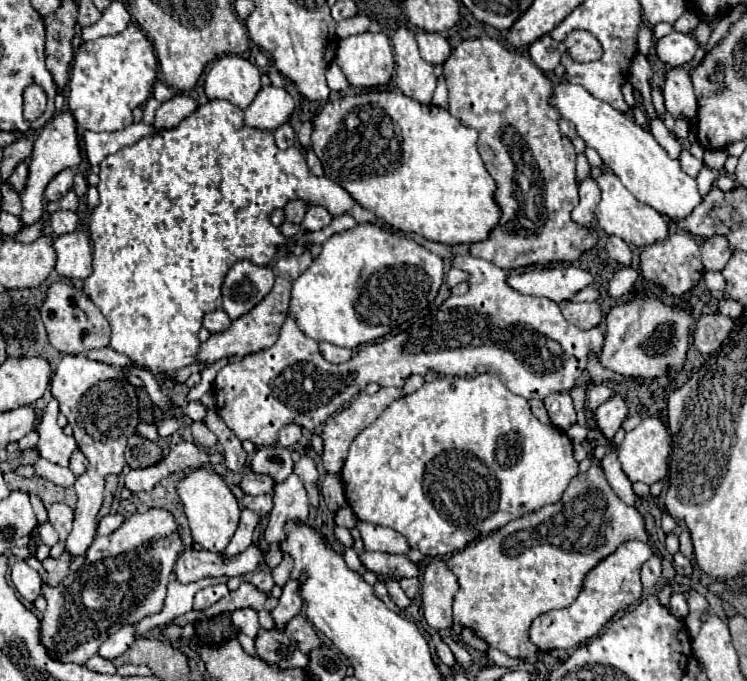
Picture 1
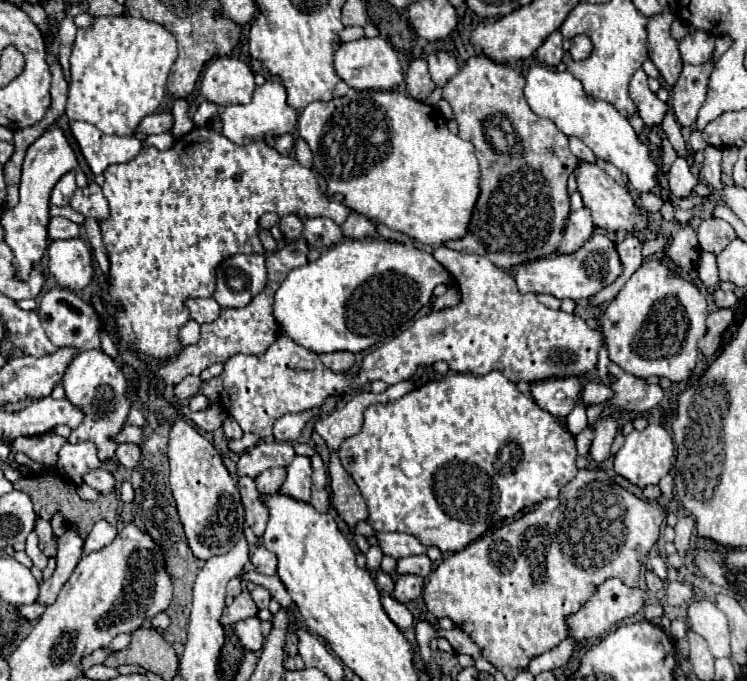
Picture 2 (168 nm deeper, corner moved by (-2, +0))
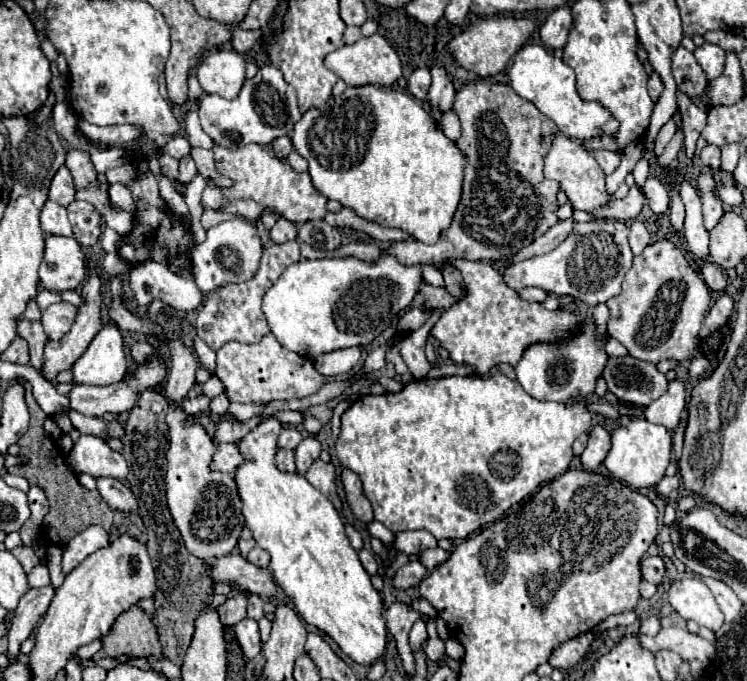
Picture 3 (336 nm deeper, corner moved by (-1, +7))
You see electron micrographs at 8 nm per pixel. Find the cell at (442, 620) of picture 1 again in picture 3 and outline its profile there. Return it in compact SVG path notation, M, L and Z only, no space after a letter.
M419 618L415 624L413 624L409 633L409 644L412 650L421 649L423 644L427 640L427 630L425 630L425 622Z

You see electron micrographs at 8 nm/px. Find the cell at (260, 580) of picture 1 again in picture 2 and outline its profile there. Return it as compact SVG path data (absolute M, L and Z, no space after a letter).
M256 585L252 591L252 599L254 599L254 603L258 605L258 609L264 609L264 607L268 607L268 601L270 601L270 591L266 589L266 587L262 587L262 585Z

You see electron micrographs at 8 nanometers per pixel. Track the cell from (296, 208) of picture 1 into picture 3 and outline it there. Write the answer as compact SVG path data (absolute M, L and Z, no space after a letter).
M279 218L277 224L271 228L269 236L271 236L271 240L273 240L275 244L285 244L285 242L289 242L289 240L295 240L297 228L295 228L293 222L289 222L289 220L285 220L285 218Z

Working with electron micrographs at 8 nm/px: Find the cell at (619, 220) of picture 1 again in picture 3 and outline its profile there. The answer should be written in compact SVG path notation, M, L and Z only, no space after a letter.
M557 132L551 138L551 148L545 156L545 176L559 182L561 190L567 194L567 198L575 210L593 212L595 208L605 206L607 202L613 200L605 192L605 176L603 176L603 170L599 168L599 164L595 162L593 154L587 152L579 140L567 138L561 132Z

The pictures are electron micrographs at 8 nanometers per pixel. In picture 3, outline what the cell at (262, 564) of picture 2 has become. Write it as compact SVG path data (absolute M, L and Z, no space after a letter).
M255 546L255 548L247 554L247 560L249 560L251 564L259 566L259 568L267 568L267 566L269 566L269 556L267 556L267 552L265 552L263 548L259 548L259 546Z

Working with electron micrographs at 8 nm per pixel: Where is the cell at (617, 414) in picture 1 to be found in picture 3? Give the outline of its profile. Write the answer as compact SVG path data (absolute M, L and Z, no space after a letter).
M595 426L589 432L589 444L581 454L581 468L593 472L605 460L609 448L611 448L609 432L603 426Z

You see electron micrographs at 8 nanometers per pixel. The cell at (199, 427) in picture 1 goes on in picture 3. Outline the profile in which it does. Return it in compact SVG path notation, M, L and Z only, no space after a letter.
M223 392L223 394L219 394L217 398L213 398L213 402L211 402L211 412L213 412L213 414L221 416L221 414L225 414L225 412L227 412L227 408L229 408L229 400L227 400L225 392Z

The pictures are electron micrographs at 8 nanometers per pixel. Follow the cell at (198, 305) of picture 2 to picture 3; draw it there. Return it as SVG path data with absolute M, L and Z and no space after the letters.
M145 260L129 270L127 284L137 304L149 304L153 298L163 300L179 312L191 312L201 304L201 290L191 278L181 278L167 264Z

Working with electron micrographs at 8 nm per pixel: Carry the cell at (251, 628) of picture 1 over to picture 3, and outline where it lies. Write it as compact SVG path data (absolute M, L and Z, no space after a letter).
M241 620L237 626L235 626L235 634L237 634L237 640L239 640L239 646L245 654L247 660L255 658L259 652L261 652L261 640L259 640L259 628L257 628L257 622L255 620Z

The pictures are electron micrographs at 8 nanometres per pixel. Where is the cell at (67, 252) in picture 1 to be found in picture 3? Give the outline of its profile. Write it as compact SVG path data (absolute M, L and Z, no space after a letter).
M47 236L39 284L51 292L75 290L87 278L85 254L75 238Z

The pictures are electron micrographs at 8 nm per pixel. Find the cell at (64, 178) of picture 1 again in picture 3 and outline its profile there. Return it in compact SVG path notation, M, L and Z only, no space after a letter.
M61 166L57 170L57 174L53 176L53 182L51 182L51 188L49 188L49 200L51 202L57 202L61 206L67 206L75 200L75 184L73 184L73 178L69 174L69 170L65 166Z

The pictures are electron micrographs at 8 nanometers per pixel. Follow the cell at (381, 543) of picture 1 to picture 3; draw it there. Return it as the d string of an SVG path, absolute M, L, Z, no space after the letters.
M411 530L411 532L399 532L397 538L395 538L395 548L399 552L405 552L405 554L419 554L421 548L427 550L427 548L435 548L437 546L437 540L431 532L427 530Z

